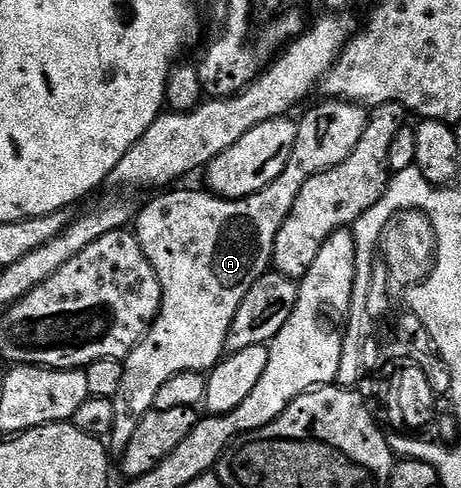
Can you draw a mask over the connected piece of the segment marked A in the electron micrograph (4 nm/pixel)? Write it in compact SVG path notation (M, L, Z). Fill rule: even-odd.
M323 99L320 102L303 118L298 118L297 143L293 143L293 155L289 155L285 171L281 171L281 175L277 175L277 179L273 179L273 183L269 183L269 187L260 193L236 201L225 201L210 191L198 193L195 189L172 188L152 196L155 198L144 209L142 206L138 210L133 221L133 232L141 243L141 251L145 251L145 259L149 259L157 275L157 283L161 283L163 298L154 323L148 327L146 335L136 343L130 355L122 360L121 387L117 387L117 395L113 399L113 427L109 434L112 450L123 450L129 439L133 439L137 422L154 409L161 383L185 371L206 374L223 360L225 339L229 335L233 315L237 315L237 307L241 307L241 299L245 299L249 287L253 287L253 283L257 283L257 279L261 279L272 268L273 243L277 243L277 231L281 231L281 223L285 223L289 211L293 211L297 191L301 191L301 187L305 187L305 183L321 170L345 163L345 159L353 155L353 147L361 143L361 135L365 135L367 126L368 110L361 105L352 105L349 101Z

